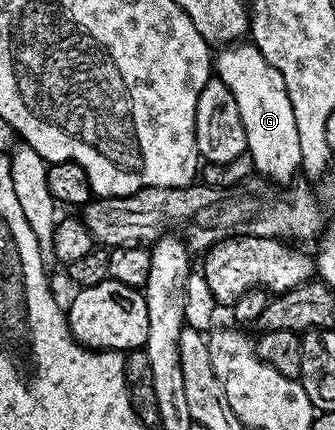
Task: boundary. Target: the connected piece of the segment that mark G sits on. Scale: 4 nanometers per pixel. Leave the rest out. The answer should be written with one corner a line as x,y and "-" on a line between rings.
233,42
221,47
214,56
214,72
229,87
237,102
238,114
241,115
242,126
245,127
247,153
253,158
255,171
261,177
272,181
273,185
285,186
301,171
300,151
298,150
298,126
294,126
294,106
290,106
290,98
284,89
282,74
262,58
255,44
251,42

